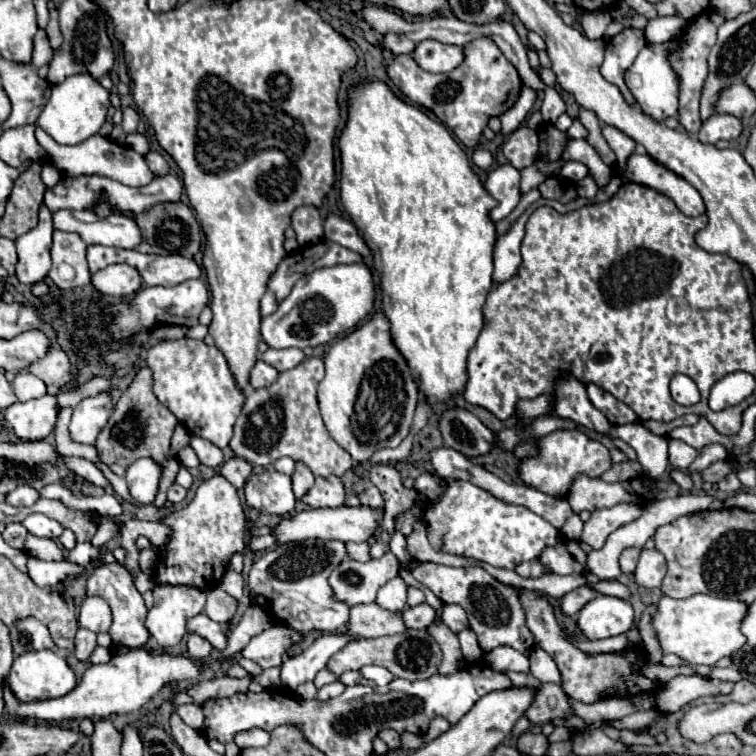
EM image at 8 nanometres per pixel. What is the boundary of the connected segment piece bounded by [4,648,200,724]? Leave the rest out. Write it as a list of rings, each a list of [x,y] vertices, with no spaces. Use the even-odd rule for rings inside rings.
[[[148,648],[126,650],[122,654],[114,654],[106,664],[88,666],[80,684],[62,698],[44,700],[44,702],[20,702],[12,696],[12,692],[4,690],[4,702],[8,710],[20,720],[44,720],[50,724],[62,724],[72,718],[90,716],[90,718],[108,718],[114,714],[128,714],[140,710],[150,698],[154,698],[160,688],[172,682],[196,680],[198,678],[198,660],[188,658],[188,654],[170,654],[170,652],[154,652]]]

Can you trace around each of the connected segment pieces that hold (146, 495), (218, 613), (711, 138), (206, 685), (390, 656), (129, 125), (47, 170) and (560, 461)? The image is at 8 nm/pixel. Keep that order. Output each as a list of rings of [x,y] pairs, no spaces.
[[[154,458],[136,460],[132,466],[126,468],[126,482],[128,482],[130,494],[140,504],[152,504],[158,492],[162,472],[164,472],[164,466],[160,466],[160,462],[156,462]]]
[[[216,586],[216,588],[208,590],[208,600],[206,600],[204,612],[208,618],[212,618],[216,622],[230,622],[236,612],[236,600]]]
[[[712,114],[700,128],[698,140],[716,144],[718,140],[736,140],[742,132],[742,122],[730,114]]]
[[[248,674],[244,678],[222,676],[222,678],[212,678],[212,680],[200,680],[194,686],[190,686],[186,692],[192,696],[194,704],[202,706],[208,698],[222,698],[222,696],[248,692],[248,686],[252,680],[254,680],[252,674]]]
[[[406,630],[404,634],[396,636],[382,636],[382,638],[360,638],[354,642],[348,642],[344,650],[338,650],[326,664],[332,674],[340,678],[340,674],[348,670],[360,670],[366,664],[376,664],[388,668],[396,678],[406,678],[406,680],[418,680],[418,678],[430,678],[432,674],[438,672],[442,652],[432,636],[424,630]]]
[[[124,108],[124,120],[122,120],[122,128],[124,128],[128,134],[136,134],[138,122],[140,122],[138,112],[136,112],[136,110],[132,110],[132,108]]]
[[[44,162],[42,164],[42,180],[44,180],[44,184],[48,188],[52,188],[60,178],[62,178],[62,172],[56,170],[56,166],[52,162]]]
[[[578,429],[550,432],[548,436],[536,442],[536,450],[538,450],[536,456],[528,456],[520,460],[518,476],[524,484],[544,494],[552,494],[556,498],[566,498],[570,486],[580,474],[586,474],[590,478],[600,478],[604,472],[612,468],[612,458],[608,448],[596,440],[590,440],[582,430]]]

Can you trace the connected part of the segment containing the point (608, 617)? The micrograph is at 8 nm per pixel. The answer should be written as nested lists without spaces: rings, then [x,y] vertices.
[[[598,594],[578,612],[578,626],[588,640],[612,638],[634,628],[634,610],[628,600]]]

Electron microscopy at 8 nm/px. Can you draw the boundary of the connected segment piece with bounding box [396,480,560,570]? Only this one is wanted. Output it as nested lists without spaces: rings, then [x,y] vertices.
[[[454,480],[440,502],[424,506],[424,510],[412,506],[408,512],[400,514],[396,518],[396,528],[402,534],[410,534],[414,520],[422,520],[426,524],[434,550],[470,556],[508,570],[514,570],[514,566],[524,560],[538,560],[544,548],[560,542],[560,532],[544,518],[524,506],[504,504],[486,490],[464,480]]]

